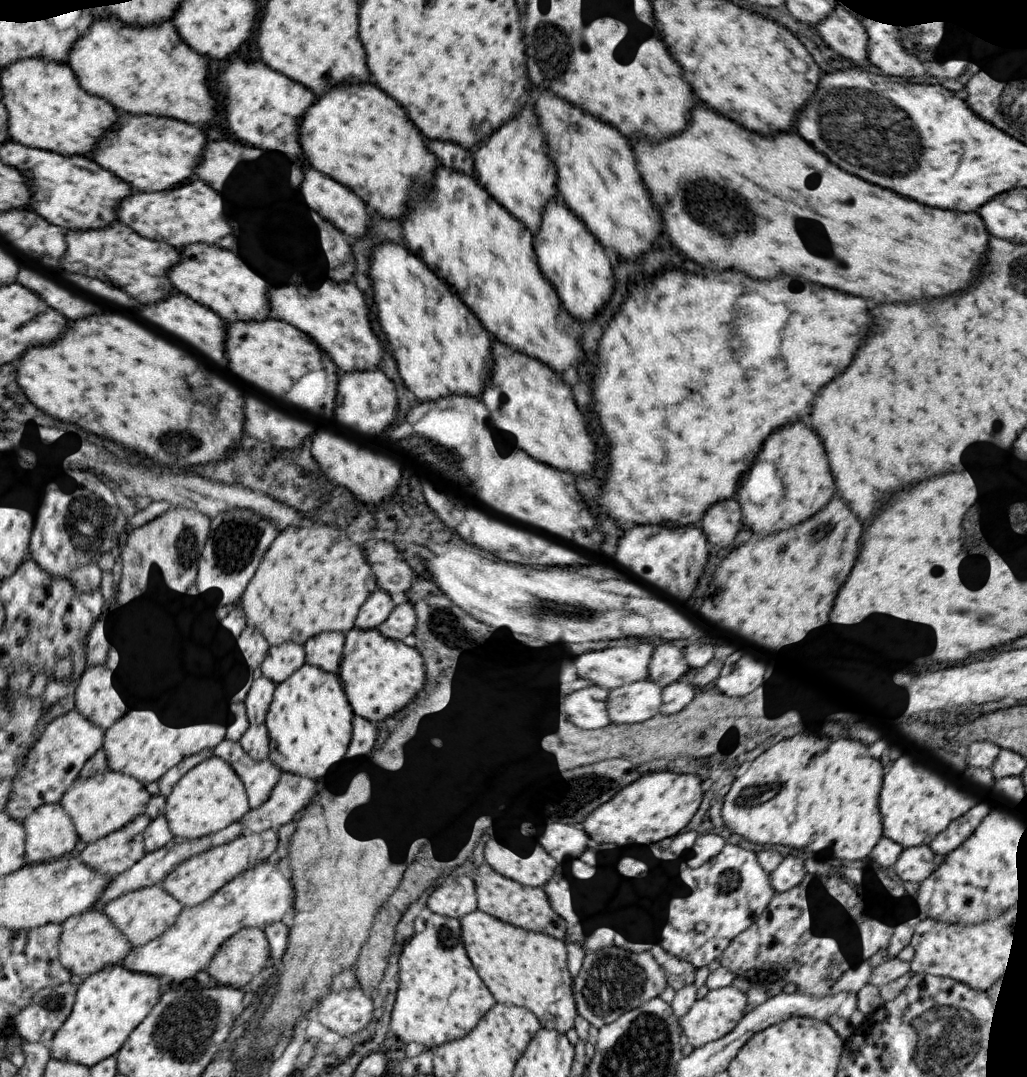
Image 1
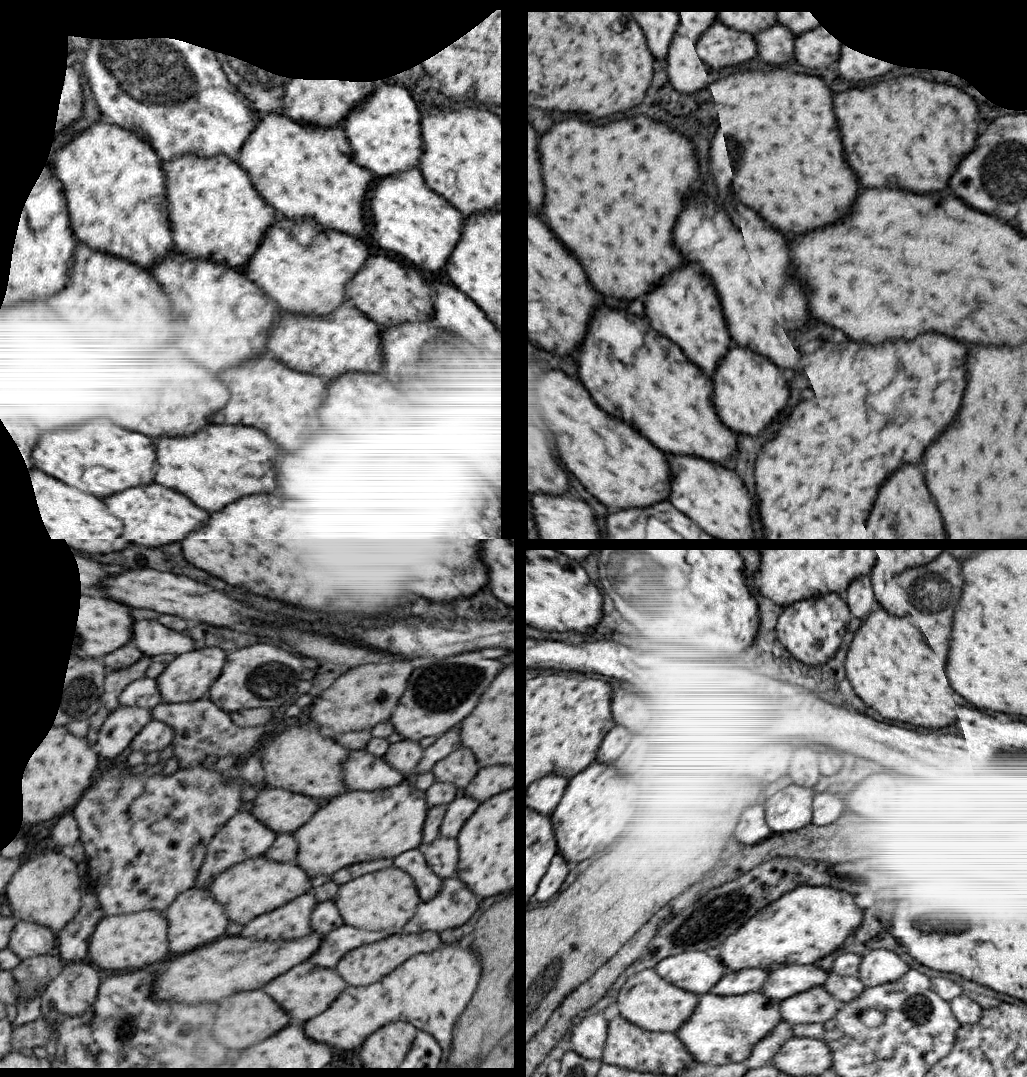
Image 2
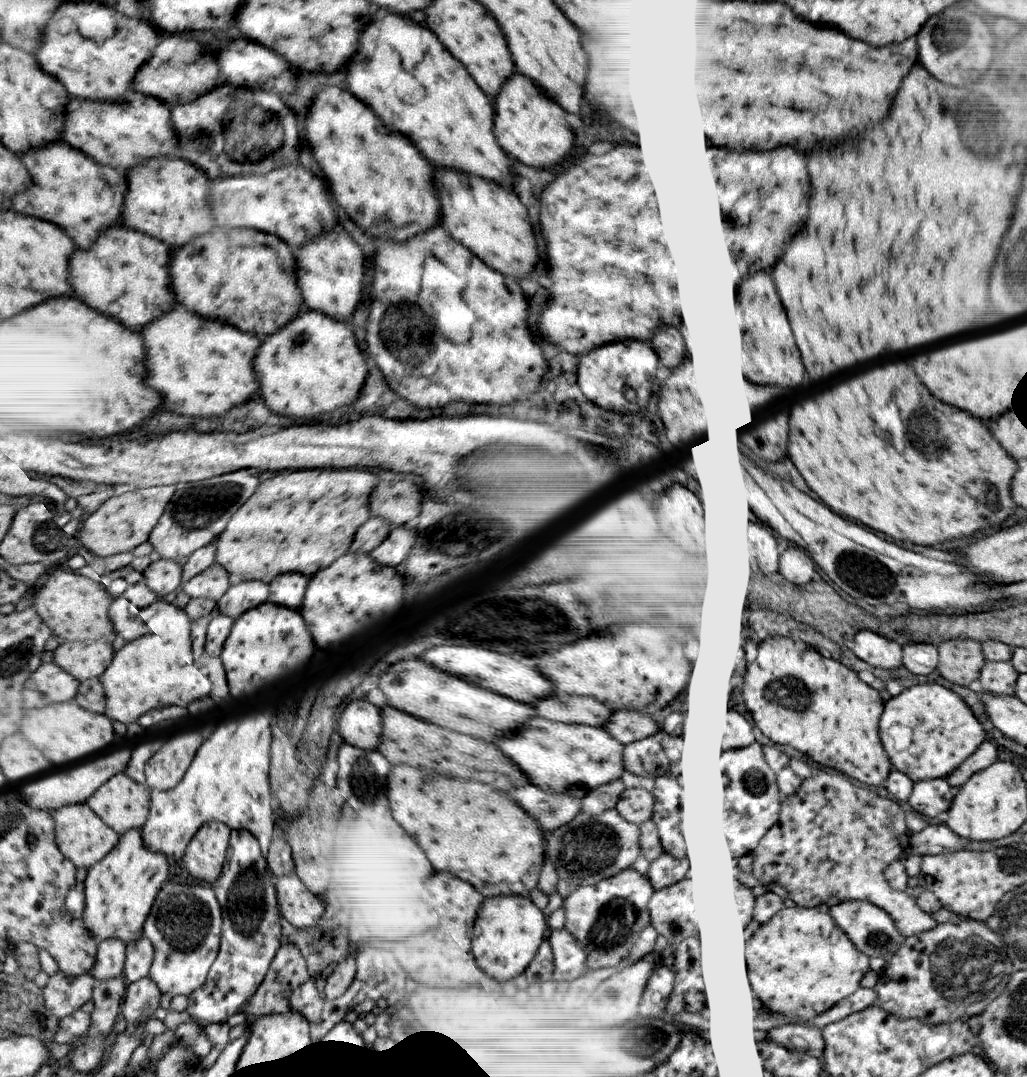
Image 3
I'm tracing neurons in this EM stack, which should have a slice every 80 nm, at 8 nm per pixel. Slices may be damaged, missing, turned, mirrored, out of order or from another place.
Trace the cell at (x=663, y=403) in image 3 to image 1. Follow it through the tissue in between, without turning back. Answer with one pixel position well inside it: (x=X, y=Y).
(x=785, y=590)

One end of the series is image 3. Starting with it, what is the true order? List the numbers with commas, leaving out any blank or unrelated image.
3, 2, 1

